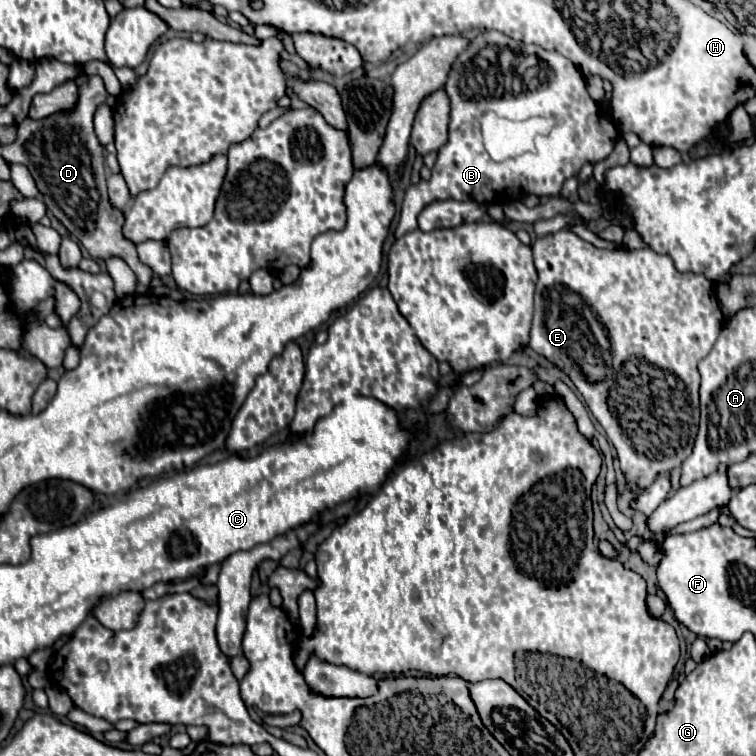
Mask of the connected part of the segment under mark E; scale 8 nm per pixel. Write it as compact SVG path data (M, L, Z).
M566 228L560 232L554 232L554 234L546 234L542 238L536 238L536 242L532 244L532 252L534 252L534 266L538 270L538 284L536 284L536 294L534 294L534 322L532 322L532 332L530 332L532 334L530 348L536 354L550 360L552 364L556 364L558 368L562 368L568 374L568 378L574 382L574 386L584 396L584 402L588 404L590 412L596 416L596 420L606 430L608 440L614 444L614 448L618 452L620 466L626 474L626 480L632 484L632 490L638 492L638 490L646 488L658 474L670 472L672 468L680 466L686 460L686 456L692 452L694 438L698 434L698 418L700 418L700 410L698 410L700 374L698 374L696 364L698 364L698 360L702 360L710 352L710 348L714 346L714 342L724 326L724 316L722 316L722 310L720 310L718 298L716 298L716 284L712 280L704 278L702 274L678 272L674 268L674 262L670 260L670 256L656 254L650 248L626 250L624 246L620 246L614 250L600 250L600 248L592 246L590 242L584 242L582 238L578 238L576 234L572 234Z

